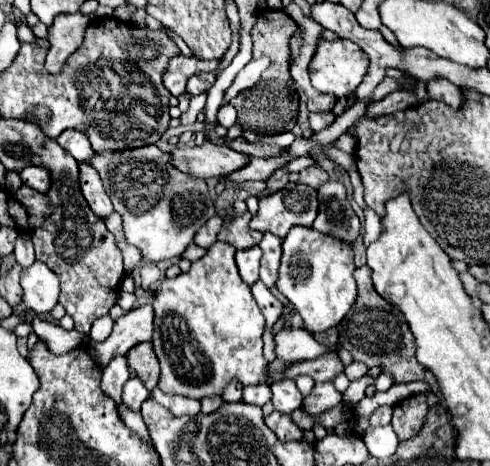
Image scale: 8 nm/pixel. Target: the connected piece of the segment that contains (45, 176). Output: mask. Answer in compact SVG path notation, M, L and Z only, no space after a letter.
M28 166L20 172L20 178L26 186L46 194L48 186L50 186L50 174L44 170L44 168L38 168L38 166Z

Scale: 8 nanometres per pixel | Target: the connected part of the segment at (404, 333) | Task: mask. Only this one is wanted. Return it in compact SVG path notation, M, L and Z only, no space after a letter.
M368 266L356 268L354 278L358 282L358 298L350 312L344 316L344 320L338 324L340 332L340 346L352 354L356 362L366 364L368 368L378 366L382 372L390 374L394 378L394 384L402 382L414 382L424 378L424 366L416 360L416 344L414 336L408 328L408 322L404 314L388 304L372 286L372 270Z

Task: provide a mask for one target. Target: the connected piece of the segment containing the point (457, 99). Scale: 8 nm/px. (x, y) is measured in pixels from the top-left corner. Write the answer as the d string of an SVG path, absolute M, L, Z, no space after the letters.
M444 78L428 82L428 94L432 100L440 100L440 102L452 106L454 110L460 110L464 106L462 90Z

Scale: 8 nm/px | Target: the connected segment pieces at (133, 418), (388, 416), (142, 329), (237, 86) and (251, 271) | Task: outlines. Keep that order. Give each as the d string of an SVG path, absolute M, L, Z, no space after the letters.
M124 404L118 406L118 412L120 412L120 418L124 420L124 424L130 428L130 432L138 434L138 436L142 438L142 442L150 444L150 436L148 436L148 430L146 430L146 426L144 426L142 416L140 416L140 414L134 414L132 410L126 410Z
M380 406L378 410L374 410L374 414L369 417L369 422L372 425L387 425L392 419L392 410L394 406Z
M142 304L114 322L114 330L104 342L92 342L90 350L104 368L116 354L126 354L132 346L152 340L152 304Z
M268 58L250 60L250 62L246 64L246 68L234 78L232 86L226 90L226 94L224 94L224 104L230 104L230 100L236 98L238 92L242 92L242 90L246 90L246 88L252 88L252 86L260 80L260 74L268 68L268 64L270 64Z
M258 246L236 252L236 266L238 266L238 270L240 270L242 280L244 280L248 286L252 286L252 284L258 280L260 258L262 258L262 250L260 250Z

